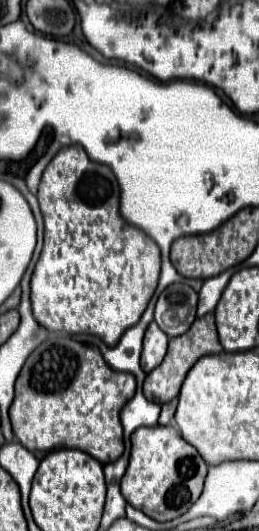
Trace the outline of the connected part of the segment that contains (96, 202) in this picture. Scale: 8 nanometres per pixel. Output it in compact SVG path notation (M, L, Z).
M74 144L74 146L68 146L68 148L62 148L54 158L52 162L46 166L44 174L42 174L42 182L40 182L40 190L38 190L38 202L40 202L40 210L42 210L42 216L44 216L44 248L42 248L42 254L40 254L40 260L34 268L34 274L32 274L32 310L34 310L34 318L50 332L58 332L58 330L64 330L68 334L94 334L98 338L102 338L108 346L114 346L120 336L132 328L134 324L138 324L140 316L144 314L154 290L156 290L156 284L158 284L158 276L160 276L160 248L152 242L152 238L148 238L142 230L134 228L132 224L128 224L122 216L120 216L120 210L118 210L118 202L120 202L120 188L118 188L118 182L116 182L116 176L112 174L112 170L104 164L98 164L98 162L92 162L88 158L88 154L84 152L82 146Z

